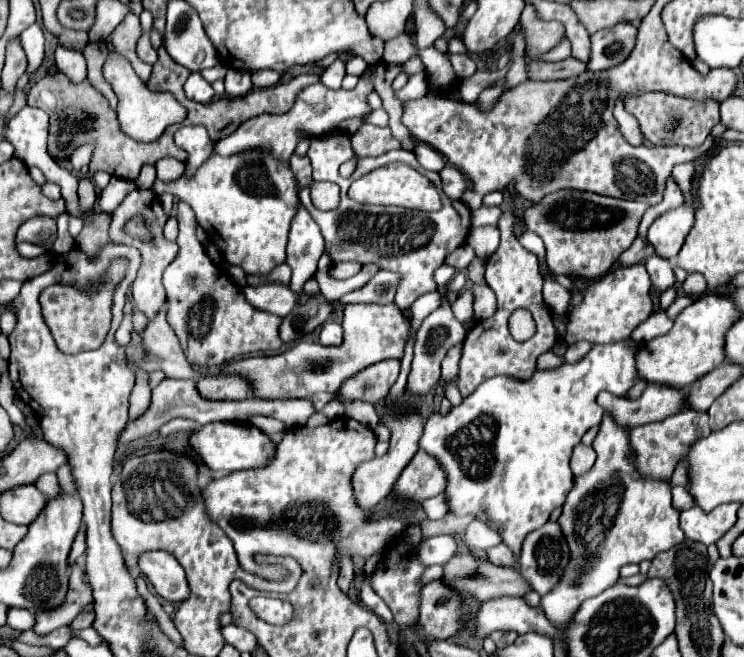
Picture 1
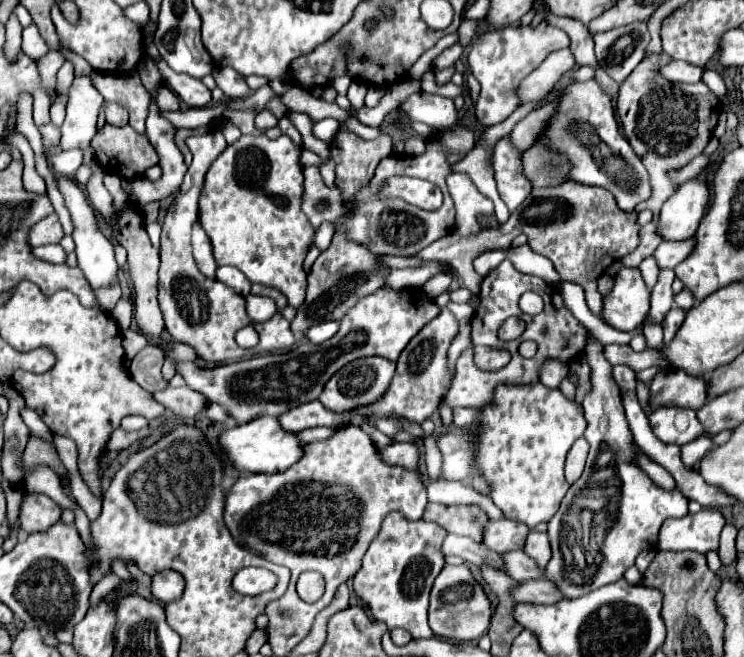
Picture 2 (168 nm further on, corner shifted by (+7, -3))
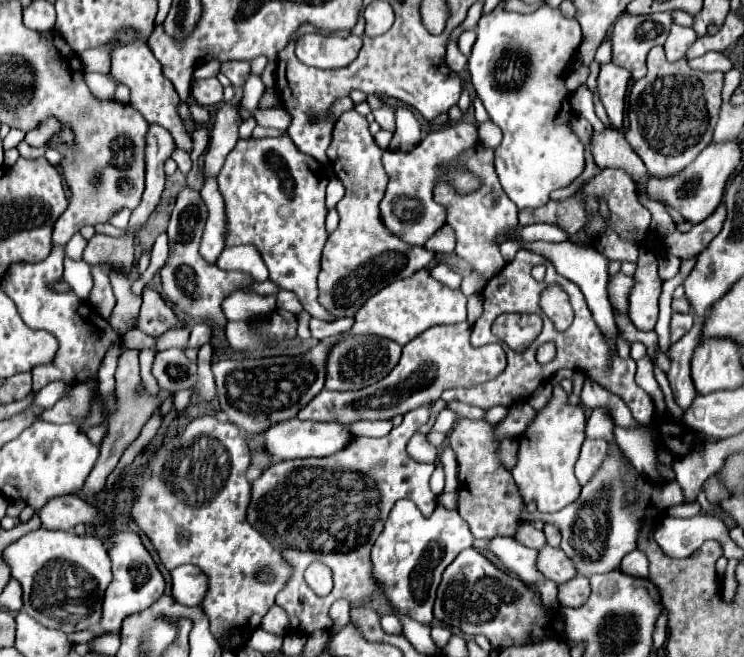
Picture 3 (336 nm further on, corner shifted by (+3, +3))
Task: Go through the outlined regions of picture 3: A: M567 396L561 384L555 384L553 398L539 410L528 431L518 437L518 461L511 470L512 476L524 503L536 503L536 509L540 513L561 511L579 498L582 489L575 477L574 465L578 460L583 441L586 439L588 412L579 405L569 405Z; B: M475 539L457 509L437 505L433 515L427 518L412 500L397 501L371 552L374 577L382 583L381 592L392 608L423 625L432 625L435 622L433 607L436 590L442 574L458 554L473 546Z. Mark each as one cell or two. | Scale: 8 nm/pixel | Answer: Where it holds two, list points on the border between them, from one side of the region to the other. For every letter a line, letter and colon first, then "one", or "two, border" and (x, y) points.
A: one
B: one

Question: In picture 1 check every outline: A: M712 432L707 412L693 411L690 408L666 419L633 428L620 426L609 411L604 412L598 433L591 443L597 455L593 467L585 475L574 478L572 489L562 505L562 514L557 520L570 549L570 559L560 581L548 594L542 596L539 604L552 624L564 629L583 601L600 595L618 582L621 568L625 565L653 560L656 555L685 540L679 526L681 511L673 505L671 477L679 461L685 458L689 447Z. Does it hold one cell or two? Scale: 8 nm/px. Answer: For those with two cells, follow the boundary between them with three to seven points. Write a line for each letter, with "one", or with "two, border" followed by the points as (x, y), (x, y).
A: two, border (631, 428), (628, 443), (634, 455), (636, 468), (650, 477), (670, 480)

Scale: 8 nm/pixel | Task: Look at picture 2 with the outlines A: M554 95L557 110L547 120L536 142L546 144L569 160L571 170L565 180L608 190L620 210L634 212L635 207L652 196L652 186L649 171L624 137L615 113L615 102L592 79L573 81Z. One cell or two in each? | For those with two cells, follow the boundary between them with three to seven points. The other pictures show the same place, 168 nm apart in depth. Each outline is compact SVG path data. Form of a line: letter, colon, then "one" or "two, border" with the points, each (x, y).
A: one

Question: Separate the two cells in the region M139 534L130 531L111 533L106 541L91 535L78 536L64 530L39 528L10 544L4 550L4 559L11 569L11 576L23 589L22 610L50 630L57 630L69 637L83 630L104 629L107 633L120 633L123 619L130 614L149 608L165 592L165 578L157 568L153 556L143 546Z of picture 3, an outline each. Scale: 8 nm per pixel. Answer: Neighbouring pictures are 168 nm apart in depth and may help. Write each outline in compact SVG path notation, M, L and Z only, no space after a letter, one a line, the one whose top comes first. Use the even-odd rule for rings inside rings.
M39 528L10 544L4 550L4 559L11 569L11 576L21 583L23 589L22 610L50 630L57 630L69 637L83 630L100 628L102 604L105 591L113 581L112 563L104 541L91 535L78 536L64 530Z
M130 531L111 533L105 541L112 563L113 581L109 583L102 604L100 628L107 633L120 633L123 619L130 614L149 608L165 592L165 578L157 568L153 556L143 546L139 534Z

